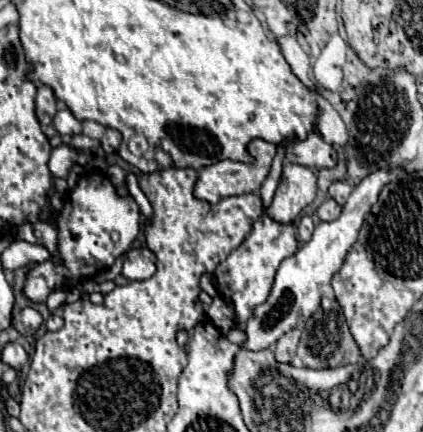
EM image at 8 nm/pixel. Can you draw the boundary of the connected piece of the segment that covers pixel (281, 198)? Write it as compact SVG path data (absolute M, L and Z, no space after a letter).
M285 162L273 202L265 214L273 216L277 222L295 222L301 210L315 200L315 192L317 174L307 166Z

